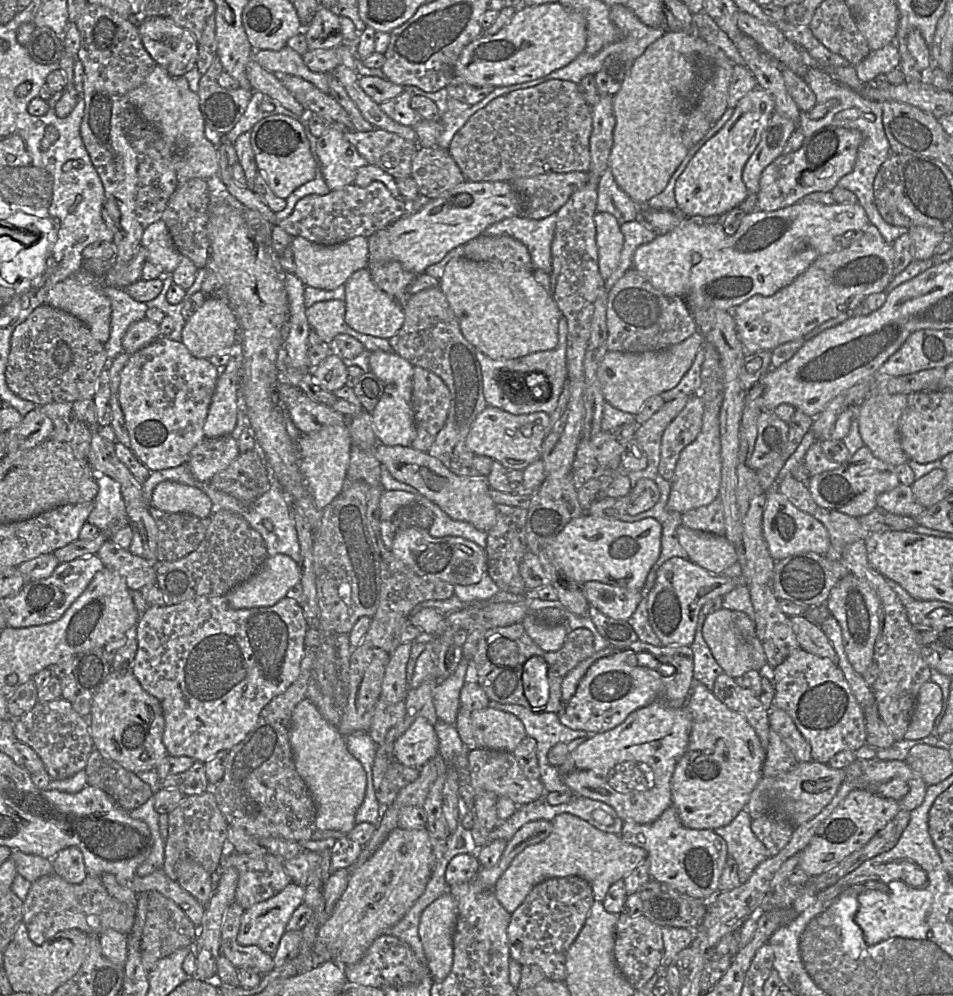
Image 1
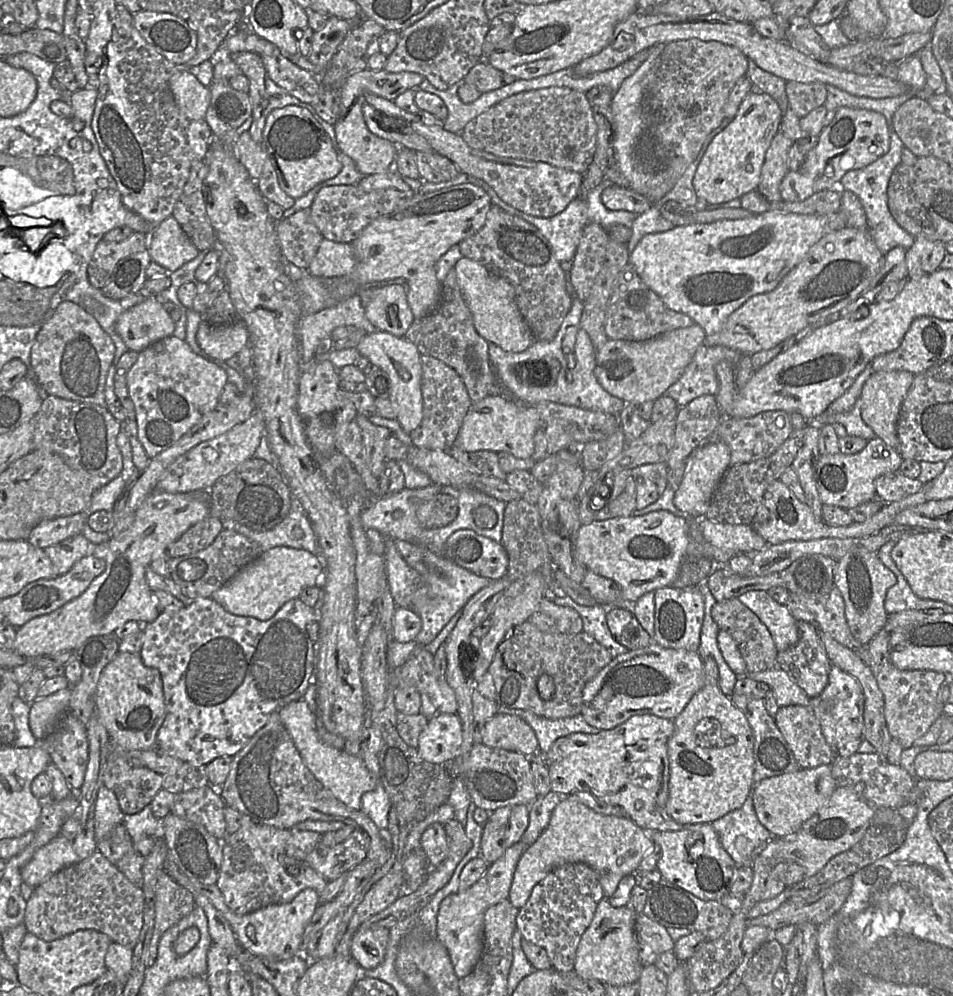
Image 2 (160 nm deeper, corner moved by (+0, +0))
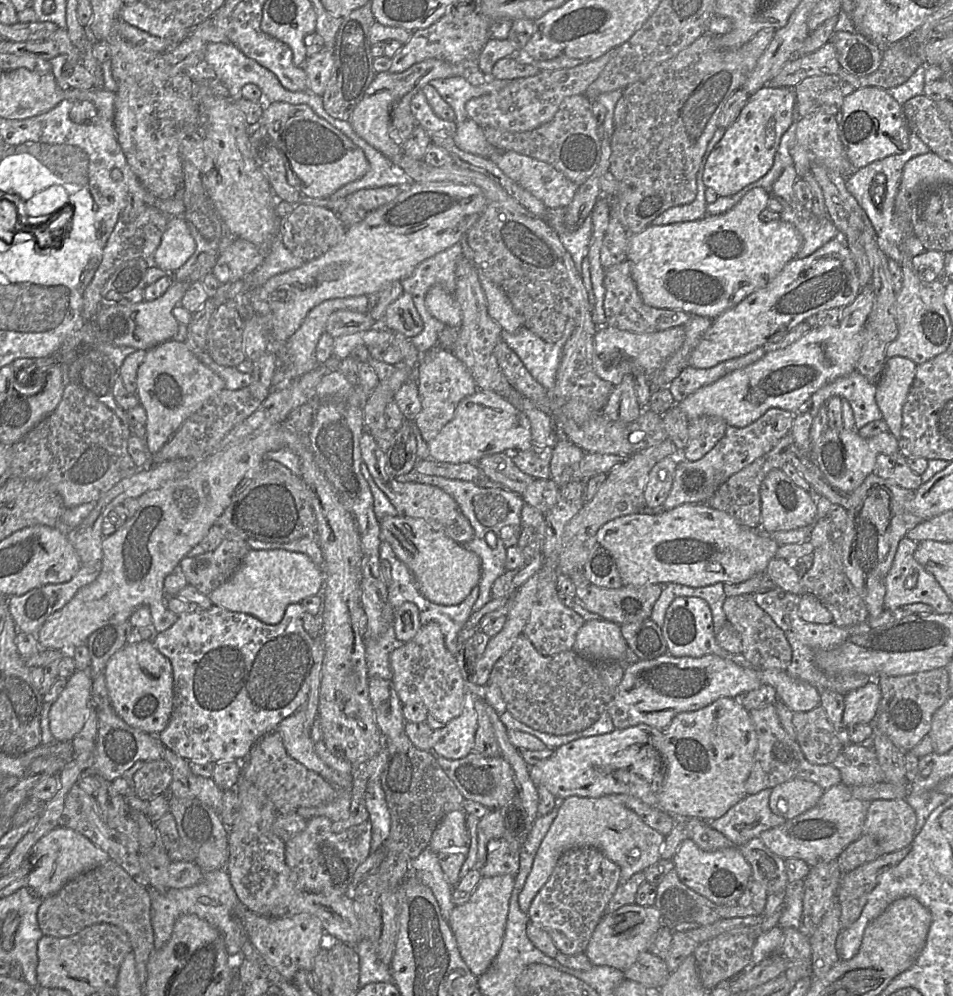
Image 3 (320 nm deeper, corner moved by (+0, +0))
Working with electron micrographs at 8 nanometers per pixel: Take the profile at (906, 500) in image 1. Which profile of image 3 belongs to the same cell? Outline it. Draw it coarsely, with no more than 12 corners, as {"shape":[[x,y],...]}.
{"shape":[[900,452],[879,454],[876,473],[916,491],[923,483]]}

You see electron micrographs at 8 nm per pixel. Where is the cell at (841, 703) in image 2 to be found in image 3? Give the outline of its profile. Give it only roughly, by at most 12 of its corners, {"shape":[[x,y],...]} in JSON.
{"shape":[[874,679],[845,694],[844,727],[873,724],[881,697]]}

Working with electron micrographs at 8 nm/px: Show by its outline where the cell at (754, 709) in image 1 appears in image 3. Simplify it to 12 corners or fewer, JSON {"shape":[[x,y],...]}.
{"shape":[[774,704],[749,711],[757,750],[747,795],[793,779],[824,790],[833,764],[810,763]]}

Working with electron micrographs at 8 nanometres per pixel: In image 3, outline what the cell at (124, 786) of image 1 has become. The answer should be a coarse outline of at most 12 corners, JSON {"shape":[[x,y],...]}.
{"shape":[[145,761],[133,776],[136,795],[145,801],[169,791],[170,765]]}

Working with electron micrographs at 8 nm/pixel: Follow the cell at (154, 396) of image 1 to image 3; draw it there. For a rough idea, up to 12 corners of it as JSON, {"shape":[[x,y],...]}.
{"shape":[[186,342],[137,371],[150,453],[224,388]]}

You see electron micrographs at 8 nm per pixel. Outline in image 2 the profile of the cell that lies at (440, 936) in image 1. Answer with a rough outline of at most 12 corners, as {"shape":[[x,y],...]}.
{"shape":[[507,848],[483,876],[440,904],[435,938],[456,976],[484,946],[485,911],[509,899],[528,848]]}

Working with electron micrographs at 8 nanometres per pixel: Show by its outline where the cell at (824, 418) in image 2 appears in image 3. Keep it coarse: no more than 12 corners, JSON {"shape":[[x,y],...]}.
{"shape":[[857,370],[824,385],[803,405],[813,417],[833,396],[846,400],[855,430],[882,419],[876,384]]}

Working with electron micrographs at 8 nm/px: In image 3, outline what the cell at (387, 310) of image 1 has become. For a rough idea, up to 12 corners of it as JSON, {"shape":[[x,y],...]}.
{"shape":[[406,292],[387,307],[381,325],[409,339],[424,327]]}

